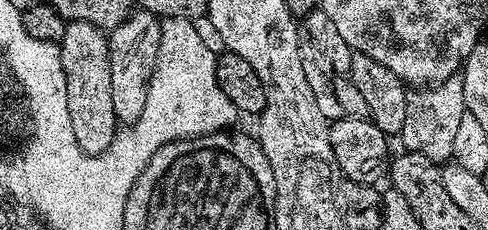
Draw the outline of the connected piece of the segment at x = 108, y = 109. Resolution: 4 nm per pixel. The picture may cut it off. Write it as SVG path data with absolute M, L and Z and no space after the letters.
M85 21L66 22L63 41L59 44L61 48L61 60L63 61L63 77L67 81L67 110L71 116L71 129L75 133L75 141L79 141L79 149L83 149L86 155L101 155L113 143L113 136L119 130L119 124L115 117L115 104L111 102L111 57L109 56L109 36L101 28L91 25Z

